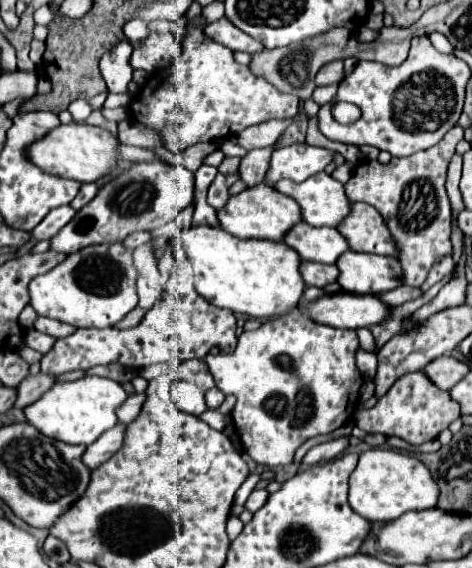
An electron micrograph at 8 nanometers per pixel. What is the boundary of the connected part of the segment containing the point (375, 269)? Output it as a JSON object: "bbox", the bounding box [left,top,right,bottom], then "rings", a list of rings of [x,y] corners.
{"bbox":[339,250,403,294],"rings":[[[349,250],[339,258],[339,284],[343,290],[353,294],[373,294],[399,288],[403,282],[403,268],[397,258],[375,256],[375,254],[357,254]]]}

